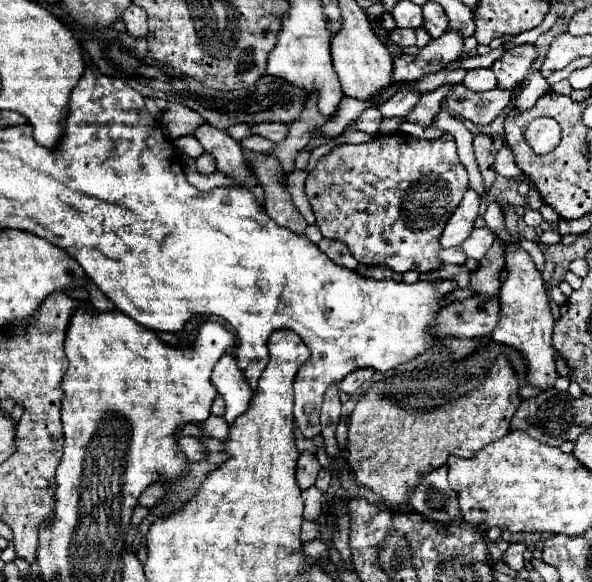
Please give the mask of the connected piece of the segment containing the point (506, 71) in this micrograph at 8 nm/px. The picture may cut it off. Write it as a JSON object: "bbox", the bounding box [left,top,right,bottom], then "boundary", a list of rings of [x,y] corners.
{"bbox":[490,44,537,89],"boundary":[[[526,44],[508,51],[502,59],[496,59],[490,69],[498,79],[498,89],[514,89],[516,83],[522,83],[537,58],[535,46]]]}

